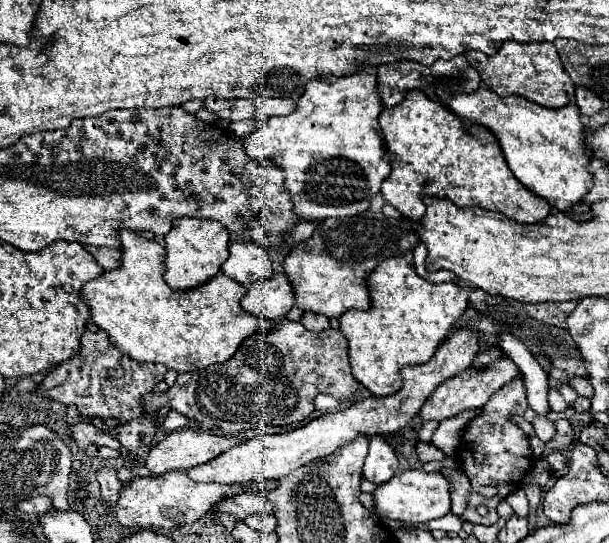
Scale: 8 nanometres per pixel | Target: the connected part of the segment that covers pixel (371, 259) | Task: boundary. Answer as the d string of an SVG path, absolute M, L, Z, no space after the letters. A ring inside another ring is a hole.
M368 209L356 217L326 219L310 239L292 249L284 261L284 271L292 281L296 303L302 311L314 311L326 317L340 317L350 309L370 309L366 275L386 257L398 255L402 231L396 219Z

